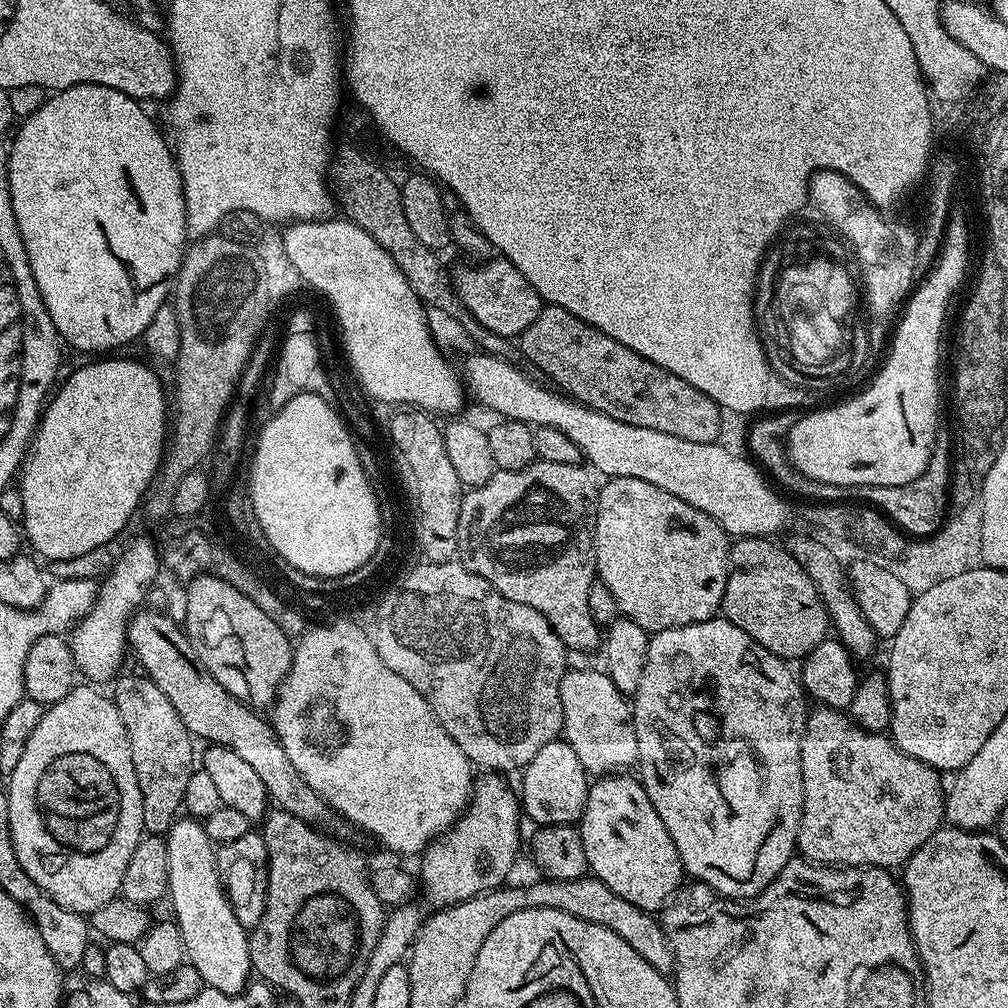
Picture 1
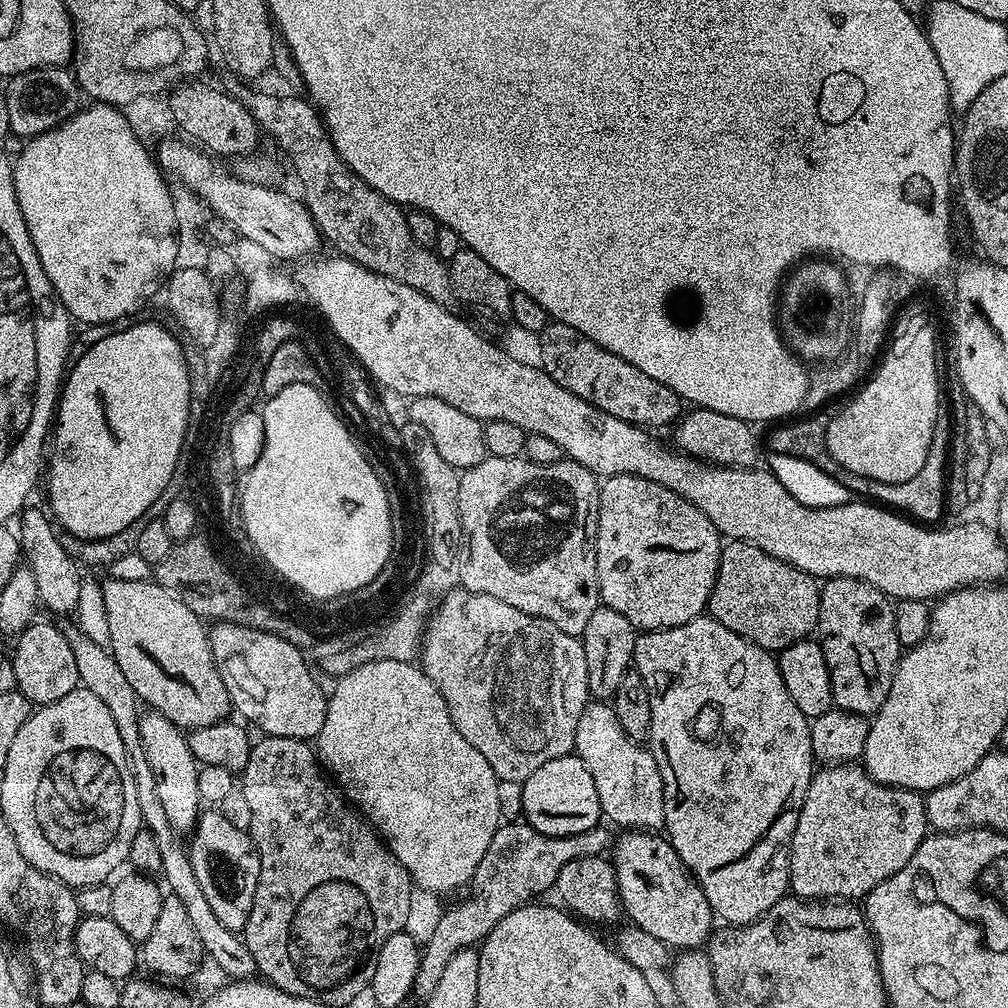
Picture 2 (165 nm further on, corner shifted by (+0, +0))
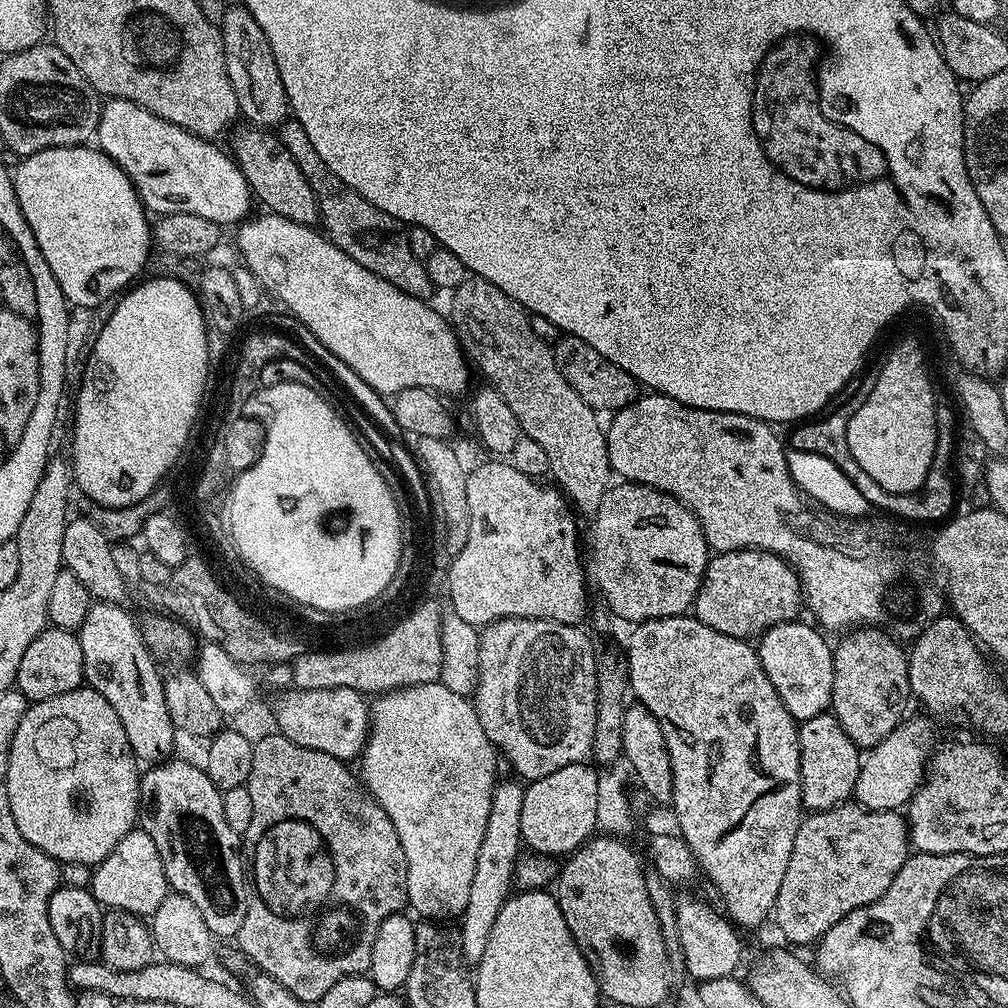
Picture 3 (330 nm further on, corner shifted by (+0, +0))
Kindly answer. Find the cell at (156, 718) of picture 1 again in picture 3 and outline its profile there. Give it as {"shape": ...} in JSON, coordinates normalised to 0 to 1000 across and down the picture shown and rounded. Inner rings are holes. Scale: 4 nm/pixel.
{"shape":[[[132,823],[109,843],[109,847],[100,857],[94,858],[89,878],[91,890],[104,902],[128,905],[140,911],[150,910],[158,897],[169,886],[165,863],[153,839],[153,831],[142,823]]]}

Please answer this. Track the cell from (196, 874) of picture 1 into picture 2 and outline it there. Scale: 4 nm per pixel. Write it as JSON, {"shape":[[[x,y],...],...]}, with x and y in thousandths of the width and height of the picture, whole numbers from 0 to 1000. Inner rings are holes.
{"shape":[[[150,704],[140,709],[139,724],[141,742],[152,765],[154,783],[157,784],[161,801],[165,804],[166,814],[176,827],[189,826],[198,812],[200,795],[196,788],[198,762],[187,739],[186,729],[176,718],[169,716],[169,712]]]}

